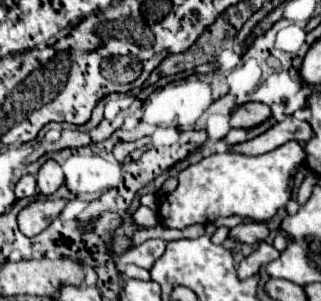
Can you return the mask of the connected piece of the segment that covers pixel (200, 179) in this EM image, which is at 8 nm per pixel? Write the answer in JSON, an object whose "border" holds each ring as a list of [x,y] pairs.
{"border":[[[297,141],[255,157],[241,157],[239,153],[215,153],[189,165],[179,173],[179,185],[169,193],[159,207],[161,223],[175,229],[185,229],[195,223],[213,223],[219,217],[241,215],[253,221],[271,219],[291,197],[291,179],[305,159],[305,151]]]}

